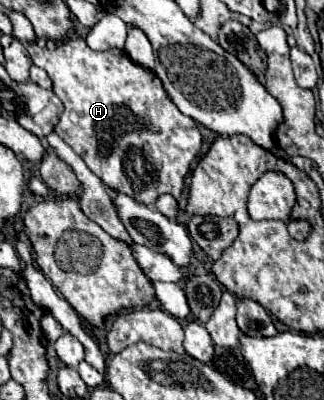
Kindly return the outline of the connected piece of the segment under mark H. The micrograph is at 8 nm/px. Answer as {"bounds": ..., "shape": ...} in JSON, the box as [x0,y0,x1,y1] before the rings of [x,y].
{"bounds":[27,35,201,205],"shape":[[[73,35],[57,43],[57,49],[47,49],[35,41],[27,45],[33,63],[45,69],[53,81],[53,93],[63,101],[63,113],[55,125],[55,133],[71,145],[71,149],[91,167],[91,171],[111,189],[123,191],[145,205],[153,205],[163,193],[179,199],[185,175],[201,149],[201,133],[195,121],[183,115],[169,99],[161,79],[151,71],[131,61],[123,49],[93,51],[83,37]]]}

